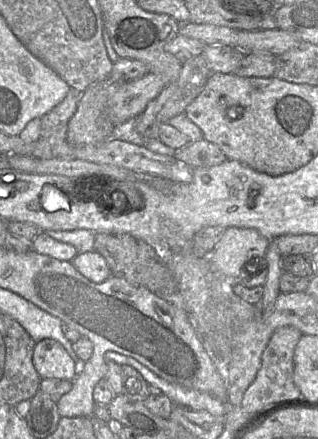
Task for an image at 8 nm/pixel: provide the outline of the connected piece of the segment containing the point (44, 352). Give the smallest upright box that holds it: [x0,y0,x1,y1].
[33,338,79,382]

